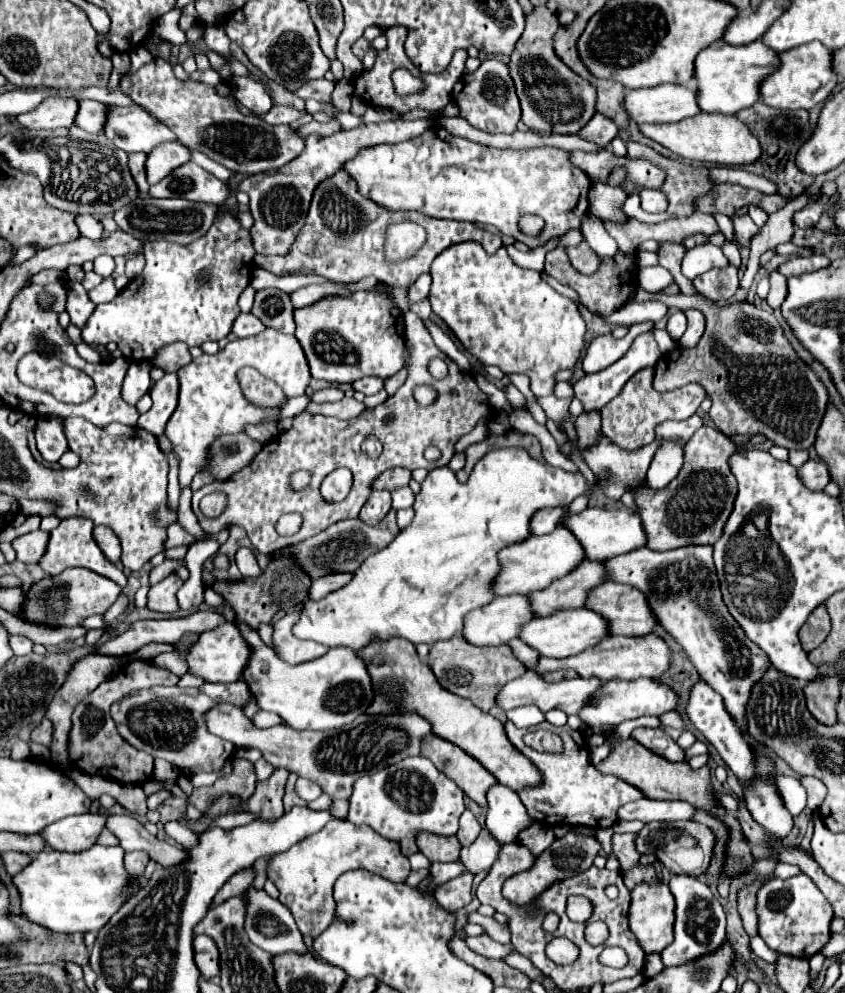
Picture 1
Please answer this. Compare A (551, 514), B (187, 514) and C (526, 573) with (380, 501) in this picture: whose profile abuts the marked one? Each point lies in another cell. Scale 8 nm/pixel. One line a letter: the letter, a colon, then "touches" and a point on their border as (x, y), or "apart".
A: apart
B: apart
C: apart

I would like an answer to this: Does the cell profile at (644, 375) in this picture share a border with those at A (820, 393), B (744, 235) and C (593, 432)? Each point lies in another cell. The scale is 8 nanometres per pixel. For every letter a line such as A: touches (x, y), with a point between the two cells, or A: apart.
A: touches (677, 387)
B: apart
C: touches (600, 423)

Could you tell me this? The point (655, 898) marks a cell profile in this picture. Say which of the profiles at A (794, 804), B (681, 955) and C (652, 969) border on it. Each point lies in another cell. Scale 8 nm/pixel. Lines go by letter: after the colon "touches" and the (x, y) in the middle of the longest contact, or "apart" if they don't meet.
A: apart
B: touches (674, 920)
C: touches (653, 953)

